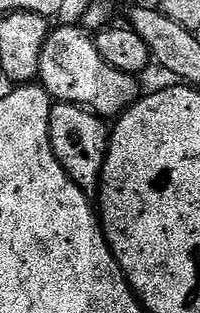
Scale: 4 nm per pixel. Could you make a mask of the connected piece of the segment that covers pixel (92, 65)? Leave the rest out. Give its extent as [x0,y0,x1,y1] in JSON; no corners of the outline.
[39,26,137,117]

